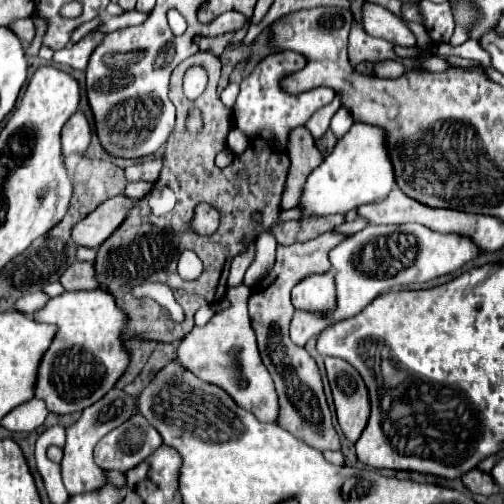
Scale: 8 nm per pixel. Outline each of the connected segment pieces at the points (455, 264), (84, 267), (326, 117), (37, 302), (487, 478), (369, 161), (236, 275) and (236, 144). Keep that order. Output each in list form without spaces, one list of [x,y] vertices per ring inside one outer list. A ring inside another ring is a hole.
[[[417,223],[405,225],[367,225],[363,231],[345,237],[329,253],[331,267],[335,269],[335,293],[337,305],[327,313],[295,311],[291,319],[291,341],[305,345],[311,337],[319,335],[325,327],[335,321],[349,319],[365,309],[377,295],[409,283],[425,283],[439,275],[461,269],[467,261],[477,257],[481,251],[475,243],[459,235],[445,235],[431,231]]]
[[[75,261],[71,267],[67,267],[63,271],[63,275],[59,277],[59,283],[67,289],[67,291],[79,291],[79,289],[97,289],[97,279],[95,279],[95,271],[91,263],[81,263]]]
[[[335,97],[335,101],[331,101],[329,105],[325,105],[323,109],[317,109],[315,115],[311,115],[305,123],[305,127],[309,129],[309,133],[313,135],[313,139],[321,139],[325,135],[325,131],[329,129],[329,121],[331,117],[339,111],[341,103],[339,103],[339,97]]]
[[[37,291],[37,293],[27,293],[27,295],[19,297],[19,301],[15,303],[15,311],[31,317],[31,315],[33,315],[37,309],[41,309],[47,301],[49,301],[49,297],[47,297],[45,293],[41,293],[41,291]]]
[[[471,469],[471,473],[463,475],[463,485],[477,495],[493,495],[497,493],[497,485],[493,483],[493,477],[489,473],[483,473],[479,469]]]
[[[357,123],[343,139],[337,141],[335,149],[307,177],[297,205],[301,209],[299,219],[327,217],[335,213],[345,215],[347,211],[357,209],[359,205],[383,201],[393,187],[395,173],[387,155],[387,137],[383,135],[383,129]]]
[[[255,241],[251,245],[247,245],[247,249],[233,259],[227,279],[229,286],[235,287],[243,283],[246,270],[253,259],[255,259]]]
[[[235,127],[231,133],[229,133],[229,139],[227,139],[227,147],[233,155],[241,155],[249,145],[249,139]]]

